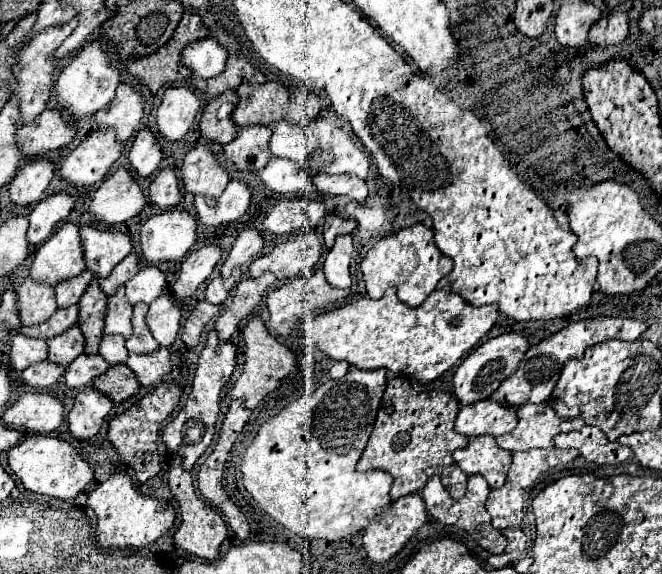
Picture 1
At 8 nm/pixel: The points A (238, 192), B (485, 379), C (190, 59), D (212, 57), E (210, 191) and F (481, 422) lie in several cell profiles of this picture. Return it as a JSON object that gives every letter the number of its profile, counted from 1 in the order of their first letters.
{"A":1,"B":2,"C":3,"D":3,"E":4,"F":5}

